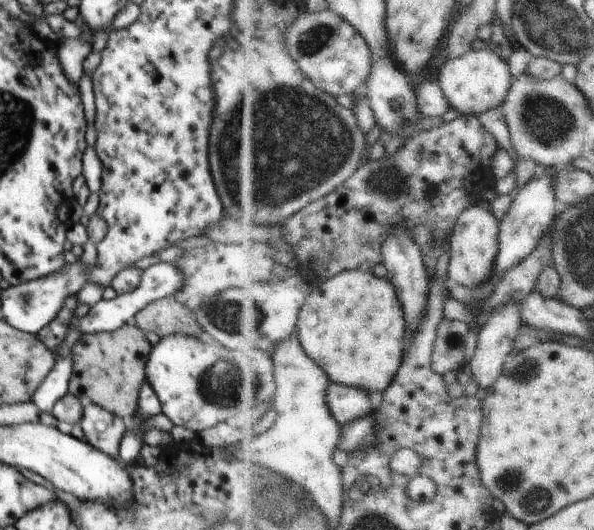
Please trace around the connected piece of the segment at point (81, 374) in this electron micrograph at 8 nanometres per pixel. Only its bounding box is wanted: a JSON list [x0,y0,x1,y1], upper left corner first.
[68,324,153,430]

